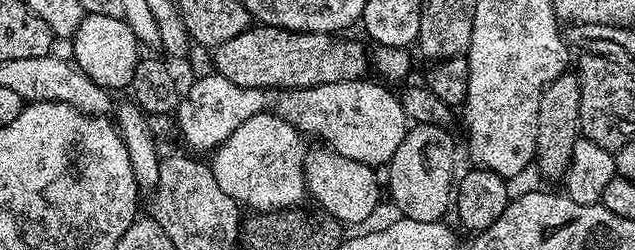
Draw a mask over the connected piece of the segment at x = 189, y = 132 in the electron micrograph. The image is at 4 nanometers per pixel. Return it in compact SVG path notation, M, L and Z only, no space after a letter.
M206 73L198 77L198 80L187 91L185 88L184 98L179 102L176 112L176 127L177 130L178 127L182 130L182 139L191 147L189 148L191 152L207 151L210 153L224 141L228 141L228 137L232 137L232 133L236 133L236 129L240 129L240 125L248 121L248 117L259 115L260 112L268 112L288 121L304 135L309 135L309 133L319 135L327 142L324 143L339 155L371 167L385 166L389 164L391 157L395 155L396 149L406 136L410 122L401 107L397 94L394 91L393 93L388 91L386 89L388 87L381 82L378 84L368 80L363 77L310 87L264 88L232 85L232 81L228 81L223 75Z

